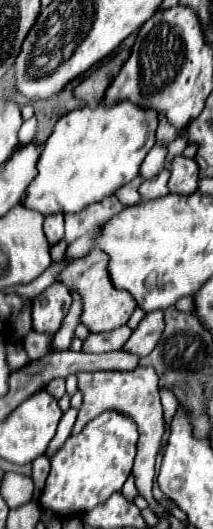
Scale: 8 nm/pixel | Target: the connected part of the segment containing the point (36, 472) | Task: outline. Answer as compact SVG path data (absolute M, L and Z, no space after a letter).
M40 455L40 459L32 461L32 481L36 485L36 489L34 489L34 501L38 499L40 491L44 489L44 479L48 475L48 467L50 467L50 459L46 455Z

